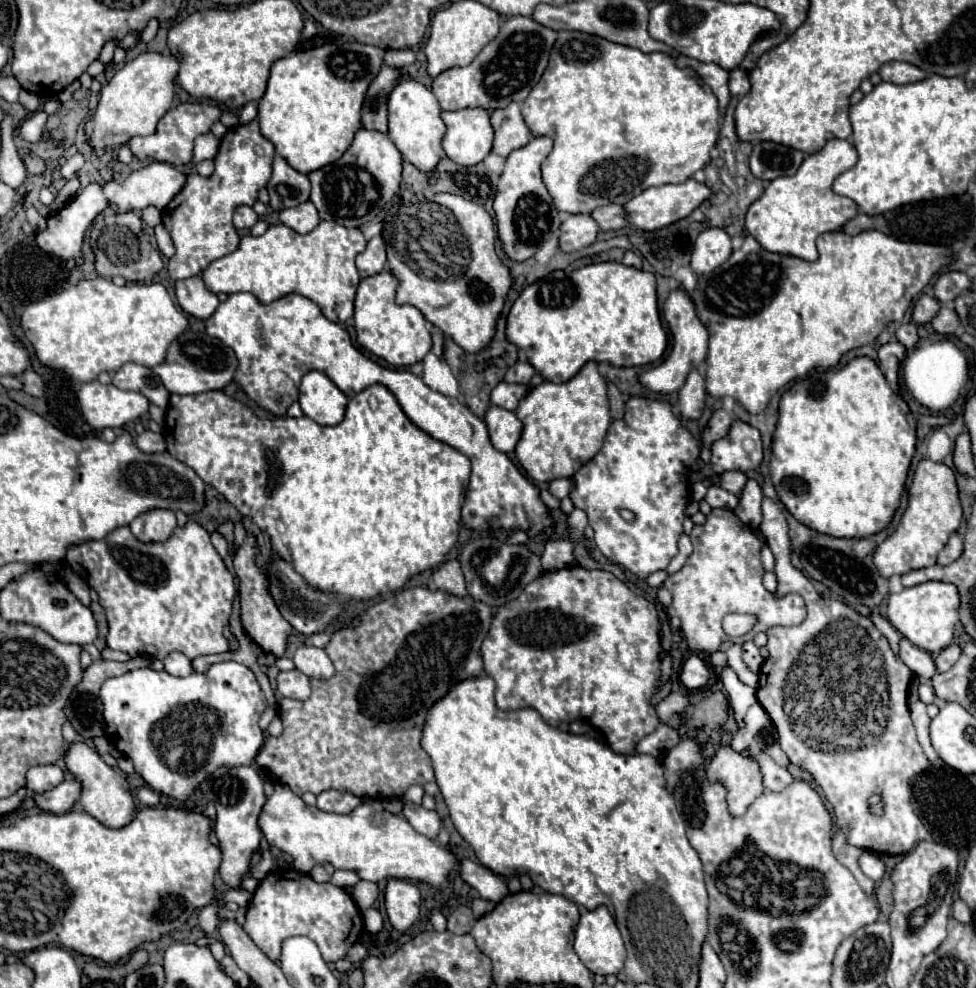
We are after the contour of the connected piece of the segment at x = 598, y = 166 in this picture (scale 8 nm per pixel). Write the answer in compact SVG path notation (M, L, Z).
M568 30L558 32L558 40L550 52L548 68L544 70L542 80L532 88L528 98L522 102L522 112L524 112L524 120L528 120L528 128L534 136L546 134L546 136L552 136L552 140L554 140L552 152L542 162L542 180L544 180L550 196L554 198L556 208L562 212L570 212L570 214L590 214L596 208L610 204L610 202L626 204L628 200L632 200L632 196L644 192L646 188L662 186L662 184L680 184L680 182L688 180L690 176L694 176L694 172L698 172L700 168L704 168L710 162L710 150L714 148L714 144L718 140L718 130L720 130L720 124L718 124L720 114L718 114L716 96L710 92L710 88L704 84L704 80L692 68L676 68L674 56L670 56L666 52L646 54L646 52L640 52L630 46L614 44L600 36L592 36L592 34L584 34L584 32L568 32Z

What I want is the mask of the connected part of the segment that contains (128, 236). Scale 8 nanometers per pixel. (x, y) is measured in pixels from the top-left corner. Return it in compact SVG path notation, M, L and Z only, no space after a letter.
M134 212L126 214L100 214L90 226L90 242L94 252L94 268L100 276L124 276L128 282L150 282L164 266L160 252L150 244L150 236L142 230L142 220Z

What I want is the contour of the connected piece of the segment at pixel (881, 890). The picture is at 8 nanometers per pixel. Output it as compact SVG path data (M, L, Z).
M884 878L878 886L876 886L876 898L878 898L878 904L880 904L880 912L884 916L888 916L892 912L892 884L888 878Z

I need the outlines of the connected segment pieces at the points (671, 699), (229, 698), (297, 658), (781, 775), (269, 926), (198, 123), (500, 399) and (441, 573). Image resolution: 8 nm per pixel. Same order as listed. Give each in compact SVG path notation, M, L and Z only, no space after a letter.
M672 692L670 696L666 696L662 702L656 706L657 714L660 714L662 722L668 722L672 718L672 714L682 712L692 700L692 694L686 692Z
M238 662L212 664L208 672L194 672L186 678L176 678L166 670L158 672L152 668L138 668L122 676L108 678L102 684L100 700L104 706L102 714L108 742L134 762L134 770L152 790L180 802L190 800L194 790L218 768L250 766L264 744L258 720L266 710L266 698L254 672Z
M300 646L294 652L294 664L300 672L304 672L308 678L318 678L318 680L328 680L334 676L334 666L328 658L328 654L322 648L314 646Z
M746 748L742 750L744 758L750 758L758 764L760 774L762 774L762 784L766 790L770 792L782 792L786 786L790 786L794 782L794 778L790 776L790 772L782 766L778 766L766 752L754 750L754 748Z
M278 868L260 880L242 928L270 960L278 960L282 940L290 936L308 936L318 944L326 962L336 962L344 958L348 948L358 940L362 930L362 914L344 888L334 884L318 884L310 878L310 874L294 868Z
M184 102L178 104L176 108L172 108L170 112L164 114L164 118L158 122L158 128L154 134L150 136L134 136L128 142L128 148L132 150L132 154L138 160L156 160L156 162L168 162L172 166L186 166L192 160L192 146L194 146L194 138L198 134L206 134L210 132L210 126L220 120L222 110L218 106L206 104L206 102Z
M500 382L492 394L490 394L490 402L494 406L502 406L506 410L516 410L520 398L528 392L526 384L510 384L510 382Z
M448 560L448 562L440 564L432 572L432 576L428 580L428 588L442 590L442 592L452 592L456 596L466 596L466 582L464 582L460 562L458 560Z

